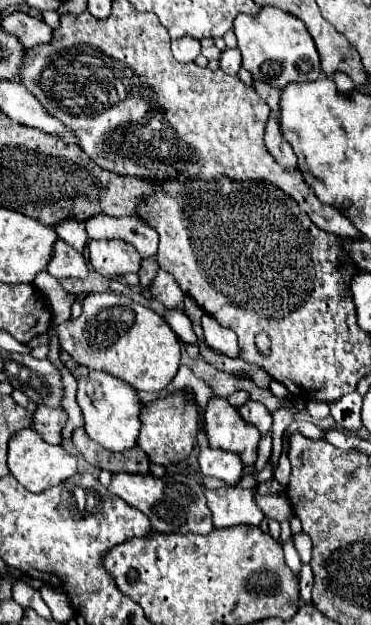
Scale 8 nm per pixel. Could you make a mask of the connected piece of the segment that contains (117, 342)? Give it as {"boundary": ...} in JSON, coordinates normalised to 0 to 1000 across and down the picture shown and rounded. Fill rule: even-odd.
{"boundary":[[[291,466],[243,469],[221,491],[226,498],[210,510],[151,523],[162,555],[183,562],[205,581],[253,594],[286,594],[367,626],[437,629],[458,616],[485,581],[485,542],[420,498],[340,482],[340,472]]]}

